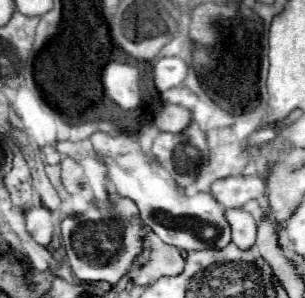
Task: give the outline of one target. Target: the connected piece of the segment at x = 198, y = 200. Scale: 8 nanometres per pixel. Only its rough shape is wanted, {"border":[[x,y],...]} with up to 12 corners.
{"border":[[94,132],[108,192],[182,252],[230,242],[224,208],[186,196],[152,168],[134,136]]}

